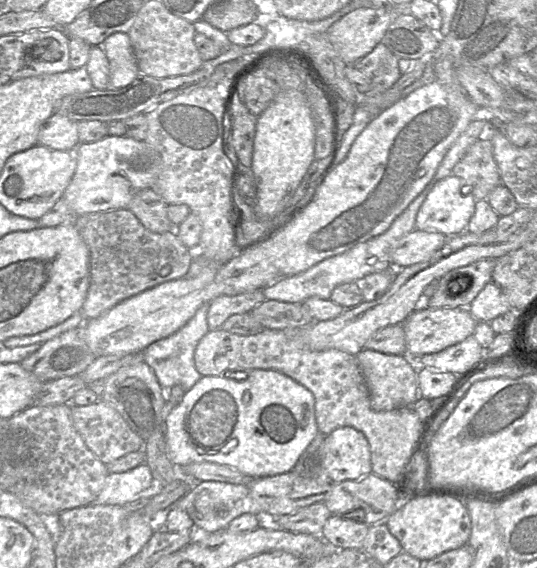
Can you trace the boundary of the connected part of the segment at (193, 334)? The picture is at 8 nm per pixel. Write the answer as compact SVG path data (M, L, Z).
M205 303L199 307L194 316L175 333L155 341L143 351L144 362L151 367L163 388L169 389L179 385L187 392L202 377L194 364L194 352L198 342L210 330L207 324L209 304Z

